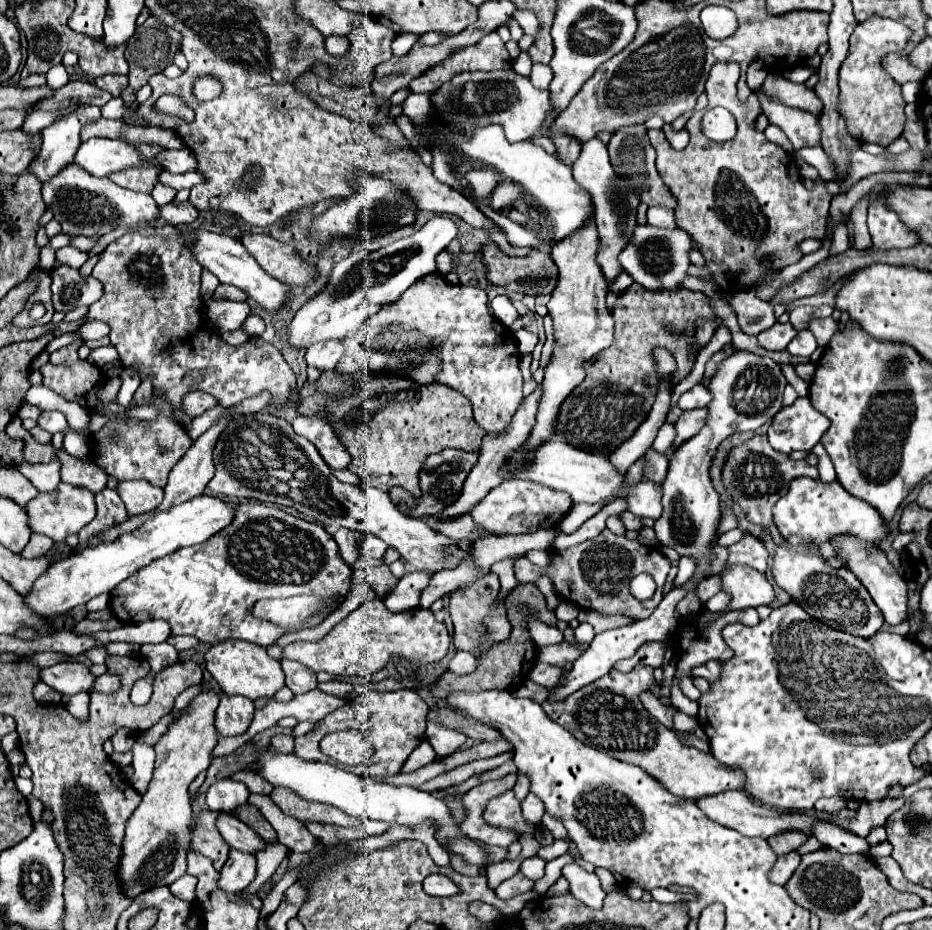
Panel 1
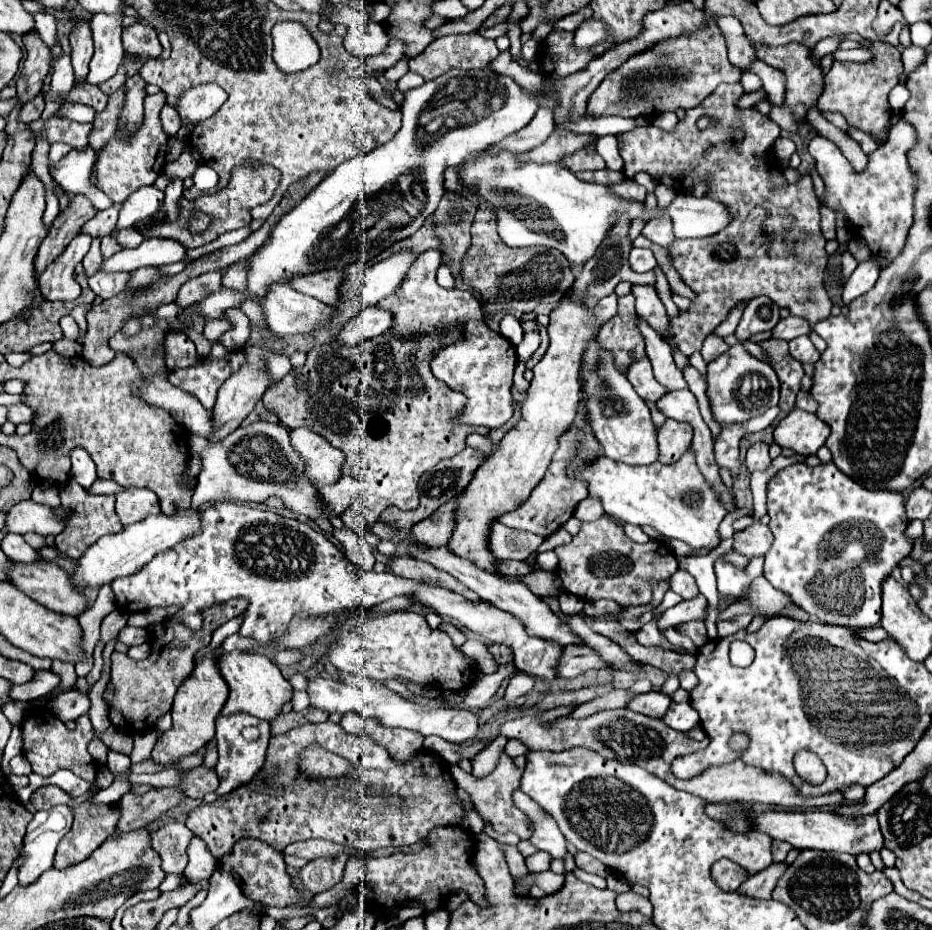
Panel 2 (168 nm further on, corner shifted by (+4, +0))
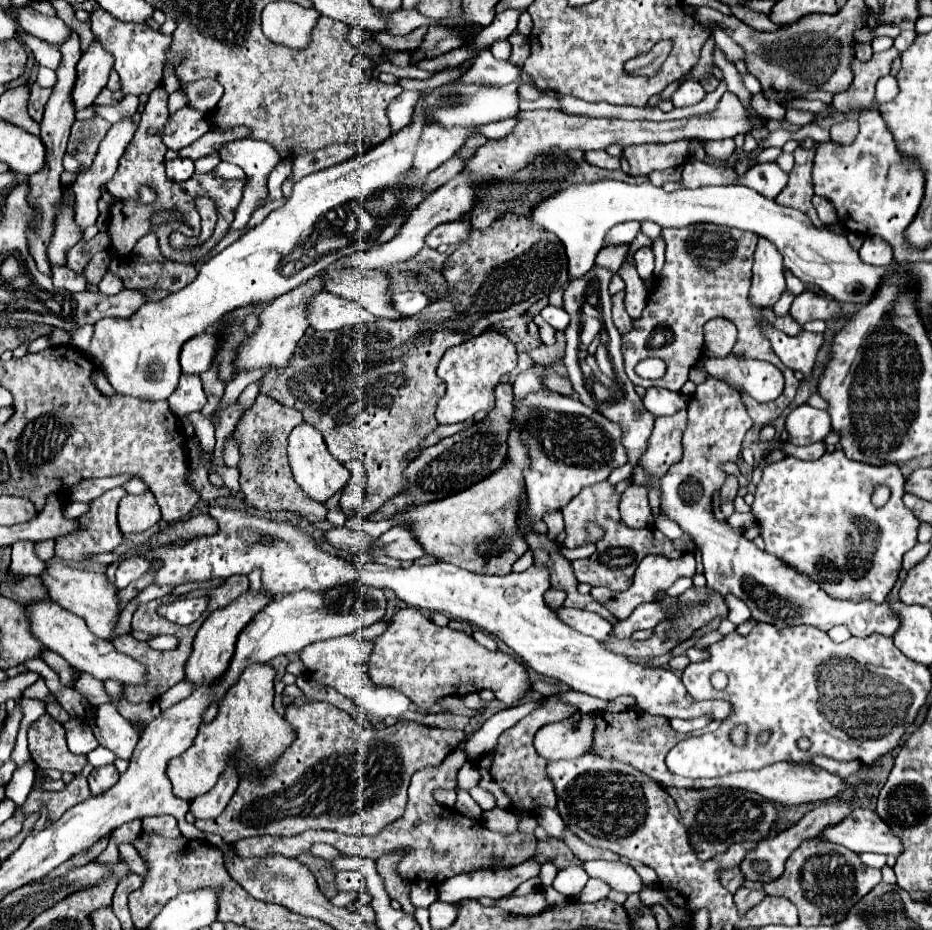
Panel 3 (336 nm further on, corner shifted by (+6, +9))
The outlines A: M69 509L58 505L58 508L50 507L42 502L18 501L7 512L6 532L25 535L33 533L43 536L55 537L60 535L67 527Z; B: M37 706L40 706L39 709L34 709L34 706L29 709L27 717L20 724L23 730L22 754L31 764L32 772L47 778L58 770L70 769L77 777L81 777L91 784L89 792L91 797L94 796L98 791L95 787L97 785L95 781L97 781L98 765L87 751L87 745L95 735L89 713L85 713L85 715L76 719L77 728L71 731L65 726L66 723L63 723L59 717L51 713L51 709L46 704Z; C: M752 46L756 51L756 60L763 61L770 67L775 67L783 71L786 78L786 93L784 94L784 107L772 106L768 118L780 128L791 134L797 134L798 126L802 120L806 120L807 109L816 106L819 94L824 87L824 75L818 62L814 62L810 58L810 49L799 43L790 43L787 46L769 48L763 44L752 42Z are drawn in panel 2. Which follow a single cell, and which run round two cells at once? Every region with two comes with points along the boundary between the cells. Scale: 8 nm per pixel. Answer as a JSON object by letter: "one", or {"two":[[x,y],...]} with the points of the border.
{"A":"one","B":"one","C":"one"}

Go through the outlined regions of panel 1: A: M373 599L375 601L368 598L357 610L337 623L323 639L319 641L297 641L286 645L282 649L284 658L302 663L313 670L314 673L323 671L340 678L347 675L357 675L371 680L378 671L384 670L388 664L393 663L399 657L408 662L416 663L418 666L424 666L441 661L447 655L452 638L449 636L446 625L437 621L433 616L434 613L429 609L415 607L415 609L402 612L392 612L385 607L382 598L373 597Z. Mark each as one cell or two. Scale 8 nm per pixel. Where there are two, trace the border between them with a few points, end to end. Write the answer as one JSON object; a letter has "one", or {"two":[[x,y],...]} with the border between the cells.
{"A":"one"}

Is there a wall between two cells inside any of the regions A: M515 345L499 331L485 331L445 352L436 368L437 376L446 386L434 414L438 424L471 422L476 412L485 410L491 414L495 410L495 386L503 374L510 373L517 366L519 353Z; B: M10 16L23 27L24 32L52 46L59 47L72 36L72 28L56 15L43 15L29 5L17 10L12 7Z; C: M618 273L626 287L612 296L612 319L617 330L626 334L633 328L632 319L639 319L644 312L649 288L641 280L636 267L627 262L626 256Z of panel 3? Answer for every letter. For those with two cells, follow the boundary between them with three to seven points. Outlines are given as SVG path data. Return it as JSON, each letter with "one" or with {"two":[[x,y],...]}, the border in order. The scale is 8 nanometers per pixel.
{"A":"one","B":"one","C":{"two":[[624,291],[624,308],[632,318]]}}

